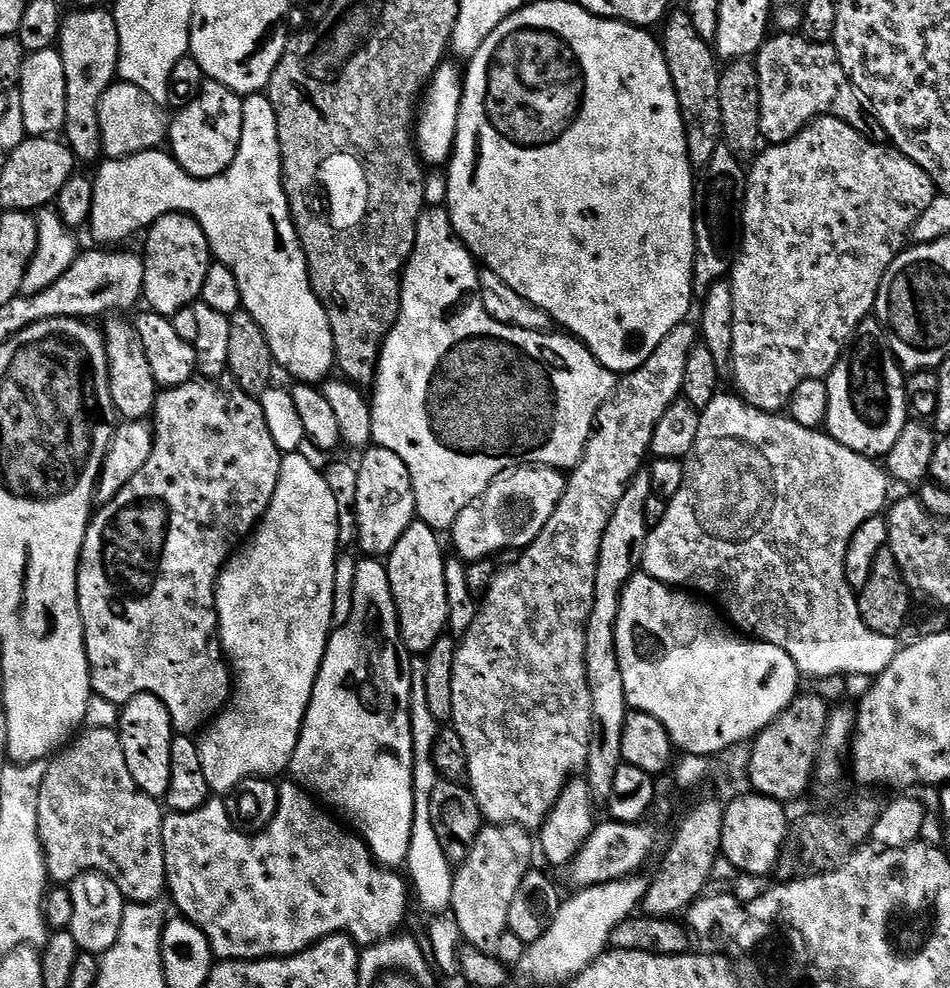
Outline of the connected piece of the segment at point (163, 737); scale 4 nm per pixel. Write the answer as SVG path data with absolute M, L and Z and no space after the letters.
M141 694L123 705L118 725L126 766L134 774L134 782L146 794L157 798L167 797L170 790L170 746L174 729L166 706L157 696Z

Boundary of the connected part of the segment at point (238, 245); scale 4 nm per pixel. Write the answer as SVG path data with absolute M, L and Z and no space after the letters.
M252 94L244 100L242 118L242 142L238 146L234 162L224 171L223 176L195 180L164 150L140 152L136 156L125 156L123 160L105 159L99 165L100 173L94 176L90 229L92 228L93 238L100 243L97 245L114 246L118 240L124 240L135 232L143 233L148 230L164 215L183 213L191 216L205 232L211 255L219 263L225 264L237 279L243 311L251 314L254 322L262 326L266 342L270 342L273 361L279 367L281 364L293 376L293 381L316 386L329 379L331 372L328 371L336 364L336 351L326 310L312 292L308 263L284 193L278 118L272 101L264 94Z

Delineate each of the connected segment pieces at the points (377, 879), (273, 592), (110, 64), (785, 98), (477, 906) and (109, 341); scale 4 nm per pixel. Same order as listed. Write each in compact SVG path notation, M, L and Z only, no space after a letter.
M295 782L281 783L279 785L279 800L277 812L272 821L263 831L249 834L237 831L227 814L225 801L220 798L209 799L198 810L193 812L172 812L165 815L162 826L162 846L164 847L164 875L166 888L172 891L172 900L181 917L198 926L206 934L209 946L212 947L213 957L217 961L225 960L263 960L265 958L279 958L282 956L295 956L297 952L305 952L307 948L324 940L328 936L347 934L360 946L371 946L390 939L401 931L404 919L408 916L408 896L410 900L410 884L399 871L385 868L376 863L368 845L360 839L355 831L349 830L339 819L331 820L329 813L305 789Z
M299 451L287 453L280 461L278 486L274 490L274 498L270 502L270 506L264 511L264 519L256 525L252 535L247 537L243 547L228 557L228 562L225 564L223 572L220 573L219 580L216 581L216 622L220 629L220 647L223 648L224 655L230 665L232 695L229 696L227 704L224 705L223 712L219 713L203 729L198 740L202 771L205 772L206 782L213 793L227 794L243 780L252 777L268 778L273 775L271 772L280 772L283 768L285 771L289 767L292 751L296 748L300 737L304 715L308 712L308 703L324 661L324 652L328 649L328 637L334 631L332 611L334 610L334 570L336 569L339 542L338 522L338 502L335 501L334 494L331 493L330 486L327 485L325 473L319 468L310 466L310 462L306 462L306 458L301 456Z
M100 8L72 12L63 17L58 51L66 70L66 122L63 139L77 161L101 159L104 142L100 125L100 103L120 71L120 39L115 15Z
M772 34L765 39L760 51L756 53L754 63L758 74L758 84L761 87L760 134L765 141L768 140L769 145L785 144L802 129L808 127L812 121L819 120L822 116L833 116L836 120L846 122L852 129L867 136L875 144L885 143L884 127L878 122L876 113L856 91L846 70L842 70L838 54L831 43L819 44L801 34Z
M489 823L481 827L476 833L468 855L460 861L453 875L453 894L450 909L450 916L460 928L461 937L471 947L477 948L479 952L489 954L495 953L498 946L498 938L508 929L507 915L510 911L510 904L517 893L525 875L533 867L532 852L534 856L534 840L530 837L529 829L521 828L519 824L494 824Z
M112 314L103 321L104 345L108 359L108 385L112 395L112 407L115 415L121 421L142 420L147 421L153 415L158 395L158 385L154 373L150 371L150 362L146 362L146 350L142 347L142 338L138 338L135 323L124 314Z

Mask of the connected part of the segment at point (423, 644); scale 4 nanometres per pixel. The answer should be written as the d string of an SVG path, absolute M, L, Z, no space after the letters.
M413 522L386 556L390 590L400 619L400 638L403 647L407 651L409 648L412 654L427 654L434 642L445 635L448 626L444 577L446 555L440 549L440 540L436 536L439 536L437 529L423 522Z

